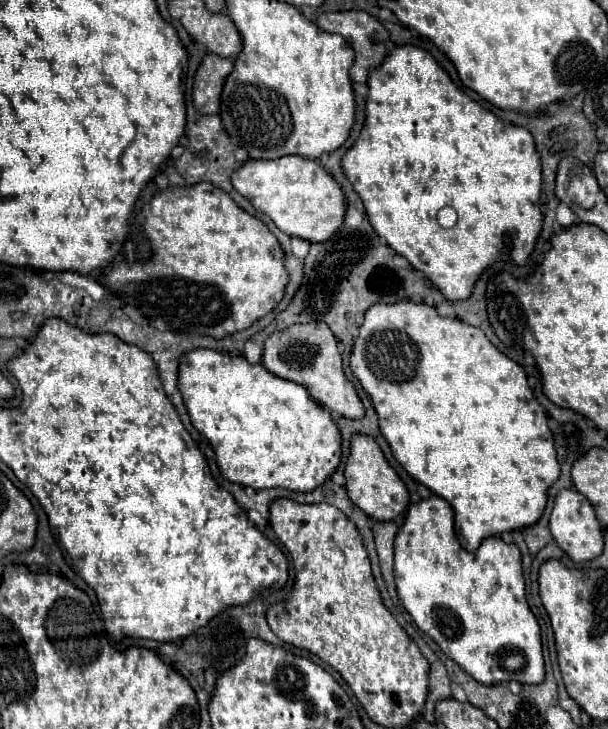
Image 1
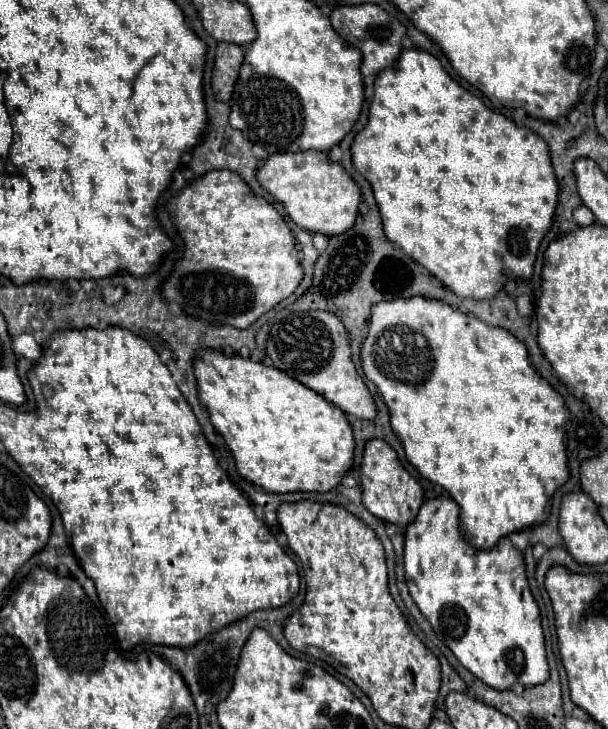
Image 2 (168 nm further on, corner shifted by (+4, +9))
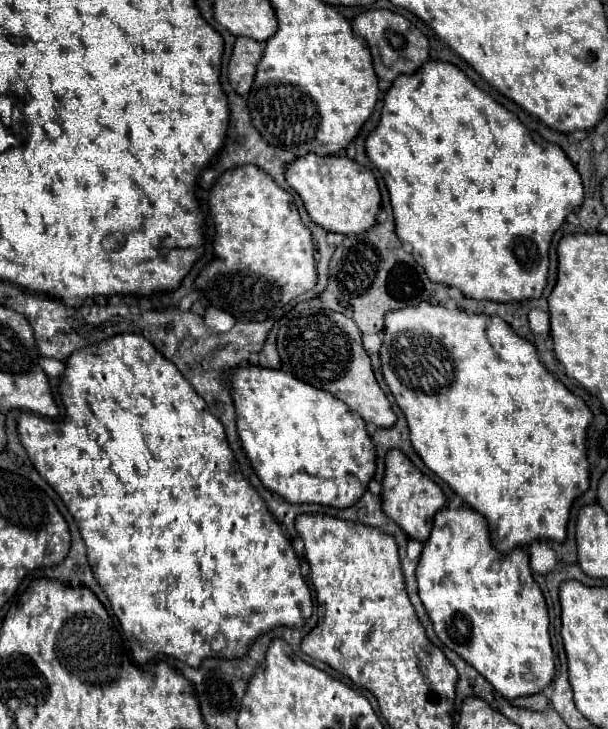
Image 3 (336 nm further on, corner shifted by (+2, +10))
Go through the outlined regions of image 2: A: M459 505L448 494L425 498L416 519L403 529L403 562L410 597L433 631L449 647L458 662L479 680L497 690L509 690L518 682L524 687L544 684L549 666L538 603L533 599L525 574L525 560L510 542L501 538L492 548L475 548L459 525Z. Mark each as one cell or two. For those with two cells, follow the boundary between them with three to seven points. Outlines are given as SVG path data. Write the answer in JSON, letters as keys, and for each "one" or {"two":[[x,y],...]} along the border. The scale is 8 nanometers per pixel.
{"A":"one"}

